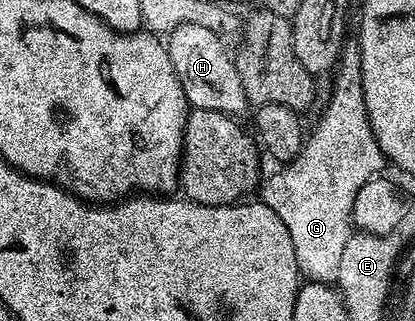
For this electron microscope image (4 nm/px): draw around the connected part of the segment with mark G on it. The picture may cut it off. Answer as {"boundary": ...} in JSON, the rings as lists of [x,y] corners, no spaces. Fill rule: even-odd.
{"boundary":[[[356,41],[345,42],[341,52],[340,61],[334,68],[334,76],[336,80],[332,83],[332,96],[328,99],[328,108],[320,115],[320,120],[316,123],[316,128],[311,128],[310,134],[304,140],[304,147],[300,154],[292,160],[291,163],[283,164],[272,176],[265,178],[258,187],[259,202],[264,203],[270,209],[274,209],[274,213],[278,213],[278,217],[282,217],[282,225],[286,225],[286,229],[290,232],[290,241],[294,241],[294,257],[298,257],[298,269],[301,276],[305,280],[314,283],[326,283],[329,285],[336,283],[338,277],[338,264],[342,262],[342,252],[346,250],[346,241],[354,234],[354,220],[352,218],[352,210],[354,209],[354,201],[358,197],[358,189],[362,189],[362,185],[366,185],[366,181],[370,181],[373,177],[379,176],[383,167],[386,167],[386,160],[382,149],[378,145],[378,141],[372,132],[370,125],[370,117],[366,113],[366,101],[362,97],[362,61],[360,60],[360,44]]]}

